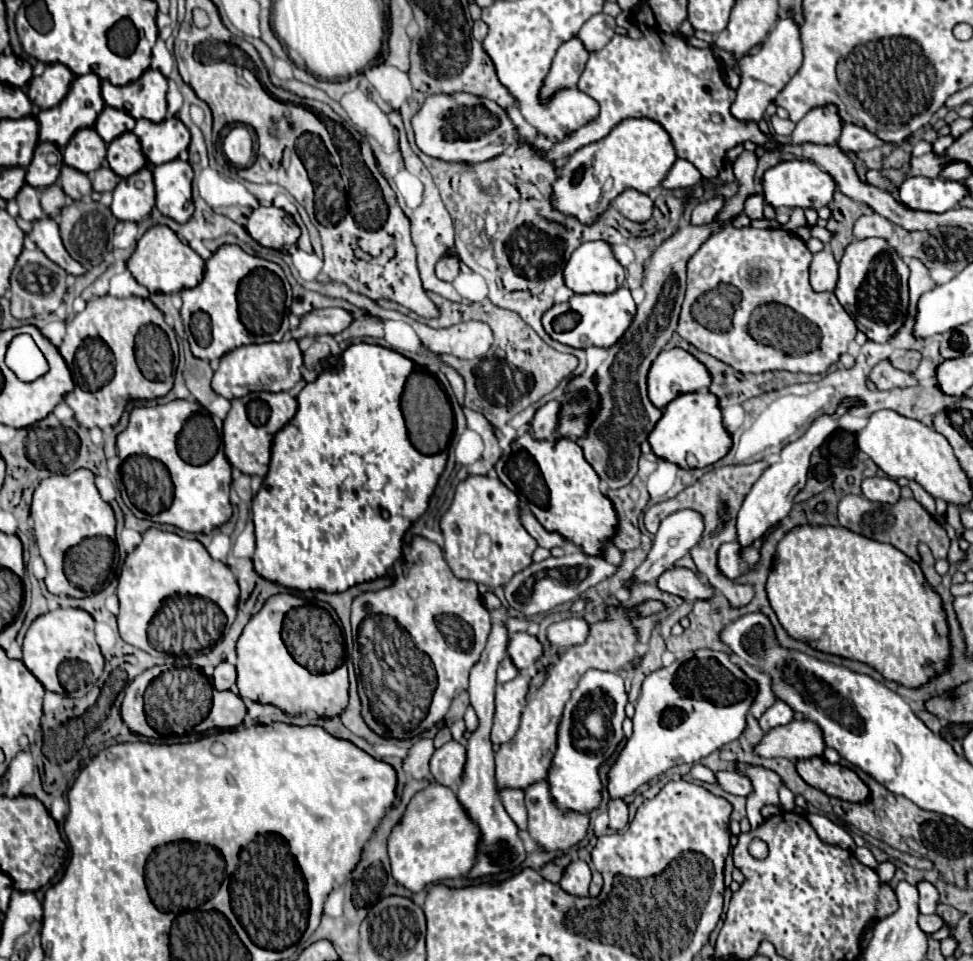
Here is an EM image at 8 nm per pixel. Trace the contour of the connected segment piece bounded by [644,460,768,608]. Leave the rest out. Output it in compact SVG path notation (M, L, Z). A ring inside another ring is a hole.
M764 460L752 462L752 464L730 464L730 466L722 466L722 468L714 468L710 472L706 472L700 480L696 480L694 484L686 486L678 496L658 502L654 506L650 506L644 514L644 524L648 528L650 534L656 534L658 524L662 518L678 512L678 510L694 510L702 516L704 520L704 532L702 532L702 540L690 550L690 556L698 568L698 572L720 592L724 592L724 596L730 600L732 606L746 606L752 596L754 590L750 584L740 584L736 580L726 580L726 576L722 576L722 572L718 572L718 548L724 542L736 540L736 514L742 506L742 500L746 498L746 494L750 492L752 484L758 480L758 476L764 472L764 468L768 468L768 464Z

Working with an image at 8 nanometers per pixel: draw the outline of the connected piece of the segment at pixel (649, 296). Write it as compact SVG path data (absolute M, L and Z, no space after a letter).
M712 222L706 226L682 226L676 234L664 240L650 258L648 272L644 276L644 300L638 304L638 312L626 330L626 334L608 348L606 360L598 366L594 374L594 382L598 384L598 412L594 412L590 420L590 436L578 440L586 462L600 476L604 488L622 488L630 484L630 480L638 472L640 444L654 430L656 422L662 418L662 410L656 408L646 390L646 376L664 348L664 344L672 338L680 306L686 290L686 262L700 248L700 244L718 230L720 224Z

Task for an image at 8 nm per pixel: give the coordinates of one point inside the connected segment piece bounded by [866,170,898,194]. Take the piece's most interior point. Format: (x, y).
(874, 177)

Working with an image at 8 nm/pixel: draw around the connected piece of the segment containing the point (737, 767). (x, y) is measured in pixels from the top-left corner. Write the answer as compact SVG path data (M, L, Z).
M734 764L734 772L740 776L746 776L752 784L752 792L748 794L748 820L752 828L758 828L764 818L760 810L764 806L776 806L782 810L780 798L778 798L778 788L782 780L778 780L776 772L770 772L768 768L758 768L754 764Z

